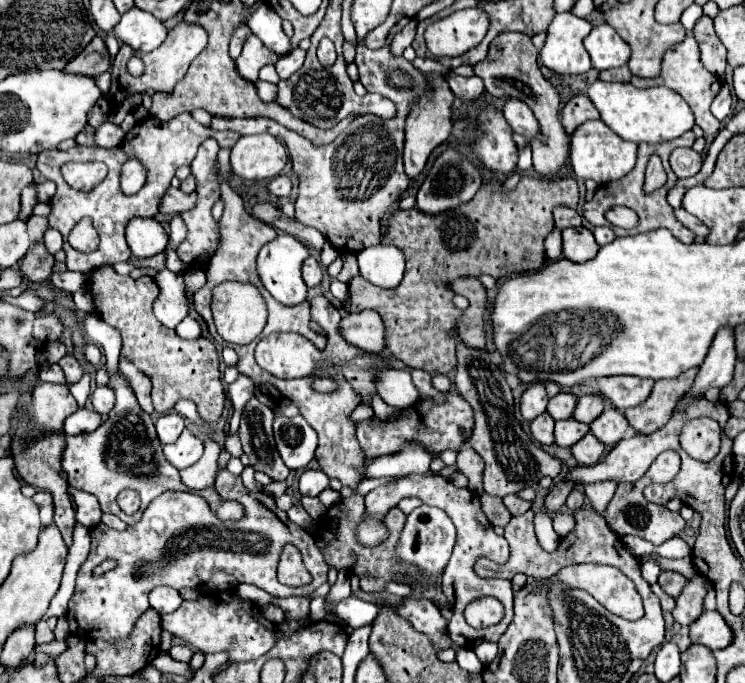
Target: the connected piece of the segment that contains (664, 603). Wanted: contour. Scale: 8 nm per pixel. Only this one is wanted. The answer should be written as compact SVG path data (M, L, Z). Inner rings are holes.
M654 584L652 586L652 592L660 598L660 606L662 606L662 610L666 610L666 612L672 612L674 610L674 604L676 604L676 600L672 598L672 596L668 596L658 584Z

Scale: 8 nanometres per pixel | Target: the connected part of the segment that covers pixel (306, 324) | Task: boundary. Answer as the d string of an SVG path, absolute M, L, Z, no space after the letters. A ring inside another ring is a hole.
M264 292L262 296L264 296L264 302L268 306L268 322L264 326L264 332L260 334L260 340L270 336L270 334L276 334L276 332L298 332L320 350L325 348L326 338L310 328L308 300L304 300L304 304L300 304L300 306L296 304L296 306L288 308L284 304L278 304L272 296L268 296L268 292Z

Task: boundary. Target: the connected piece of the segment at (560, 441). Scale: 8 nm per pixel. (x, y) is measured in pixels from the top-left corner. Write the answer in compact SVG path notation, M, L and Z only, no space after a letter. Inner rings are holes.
M568 418L568 420L560 420L556 422L556 428L554 428L554 442L558 446L572 446L576 444L590 428L582 422L576 422L574 418Z

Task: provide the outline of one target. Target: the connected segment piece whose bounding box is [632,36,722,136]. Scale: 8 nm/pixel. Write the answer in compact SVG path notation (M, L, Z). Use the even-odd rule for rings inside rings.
M693 36L686 38L676 45L674 50L668 50L664 54L664 62L662 62L662 72L656 78L632 78L632 84L638 88L650 88L650 86L666 86L672 88L674 92L678 92L692 108L696 124L704 130L704 134L716 134L720 130L720 122L712 116L710 112L710 104L714 100L714 96L720 92L722 88L722 80L718 76L712 76L712 72L708 72L702 62L700 62L700 48Z

